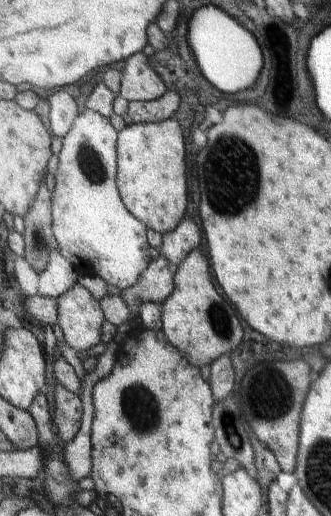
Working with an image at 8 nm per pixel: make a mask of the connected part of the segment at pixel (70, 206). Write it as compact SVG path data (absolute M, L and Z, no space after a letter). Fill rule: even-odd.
M81 111L69 133L63 137L63 147L59 151L59 163L55 171L55 189L51 191L51 217L53 217L53 237L57 241L57 251L69 263L81 263L91 269L91 273L99 275L107 285L125 291L133 287L141 273L149 265L149 245L145 239L147 227L135 219L123 205L117 191L117 131L111 127L109 119L99 115L97 111Z

